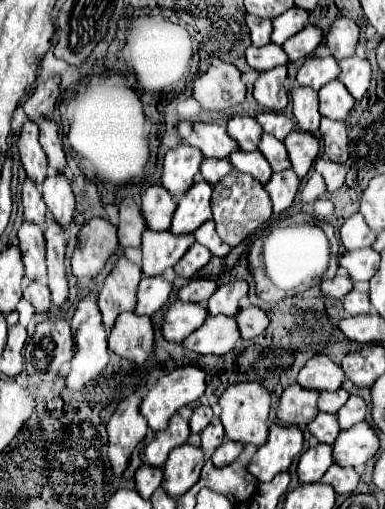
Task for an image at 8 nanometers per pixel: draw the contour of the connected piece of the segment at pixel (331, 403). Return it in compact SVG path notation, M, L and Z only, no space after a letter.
M337 389L337 391L323 391L319 395L317 401L317 409L325 411L325 413L337 413L337 409L341 409L341 405L345 405L345 401L349 399L349 393L345 389Z

